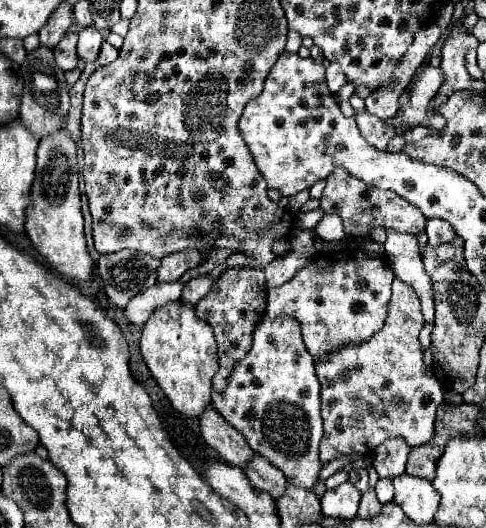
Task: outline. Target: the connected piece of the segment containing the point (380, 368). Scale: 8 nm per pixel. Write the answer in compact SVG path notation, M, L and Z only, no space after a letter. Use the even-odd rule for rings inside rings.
M394 279L384 327L364 345L346 345L316 363L322 385L322 463L344 453L368 455L390 437L402 437L410 447L432 439L434 415L442 403L442 385L436 377L426 375L418 341L422 325L420 299L404 281Z

